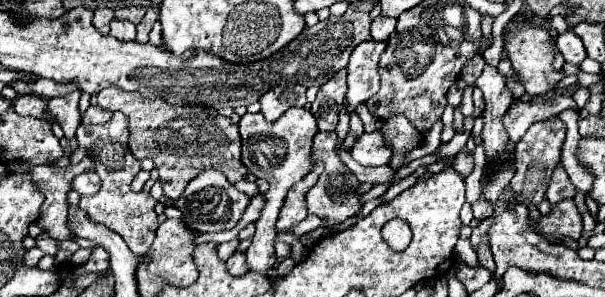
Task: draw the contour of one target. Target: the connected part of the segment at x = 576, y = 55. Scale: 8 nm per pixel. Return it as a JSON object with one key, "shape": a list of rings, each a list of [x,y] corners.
{"shape":[[[572,30],[558,34],[558,48],[560,48],[566,62],[580,64],[586,58],[586,48],[584,48],[582,40]]]}

